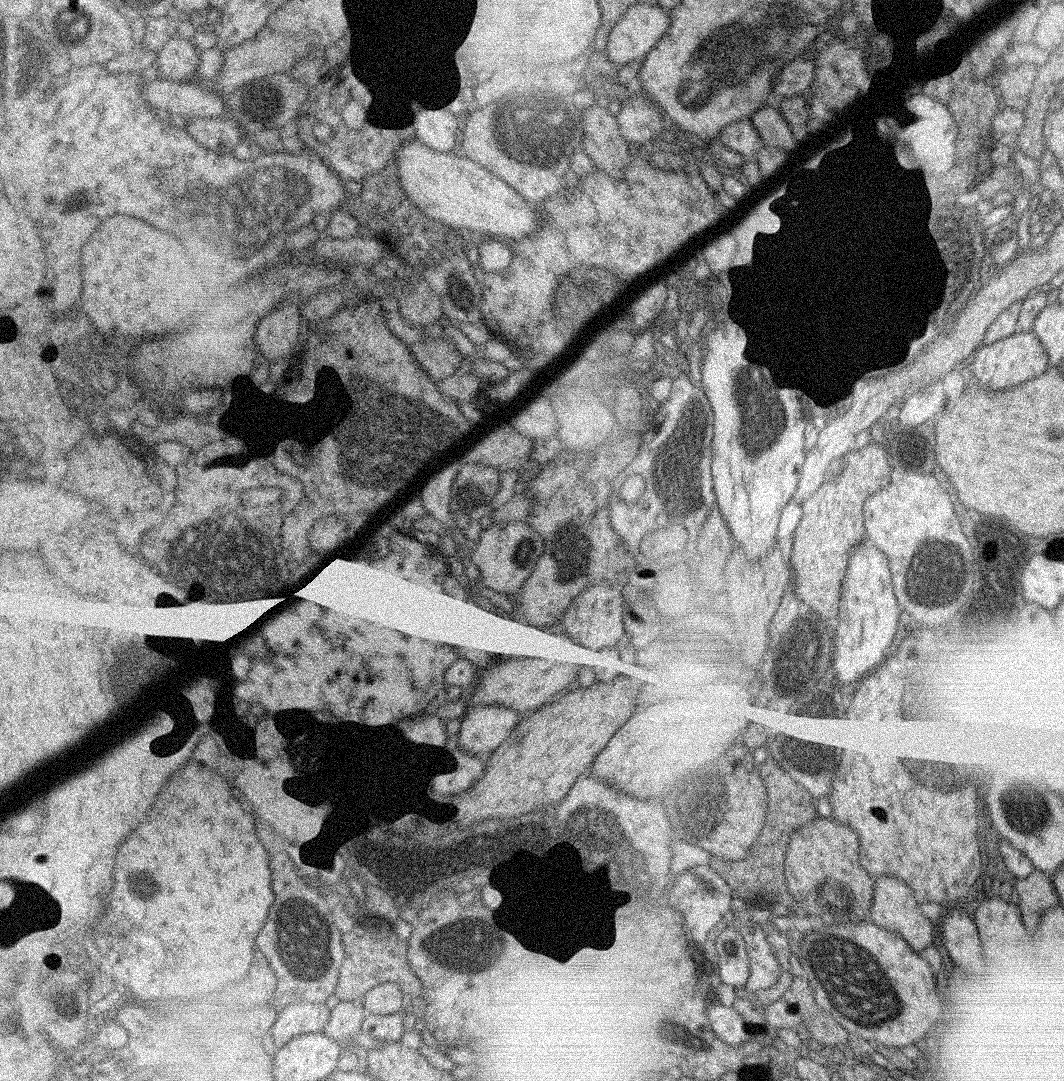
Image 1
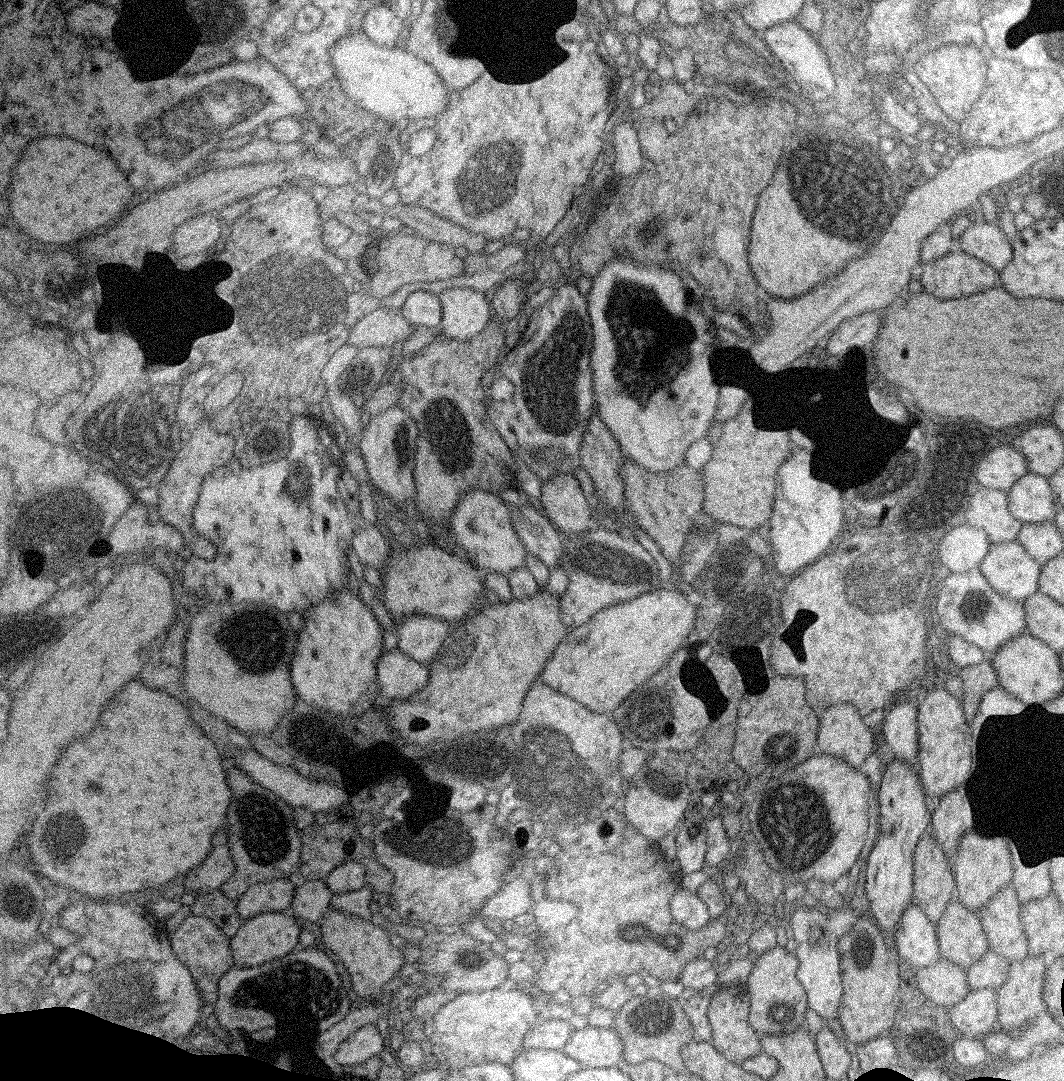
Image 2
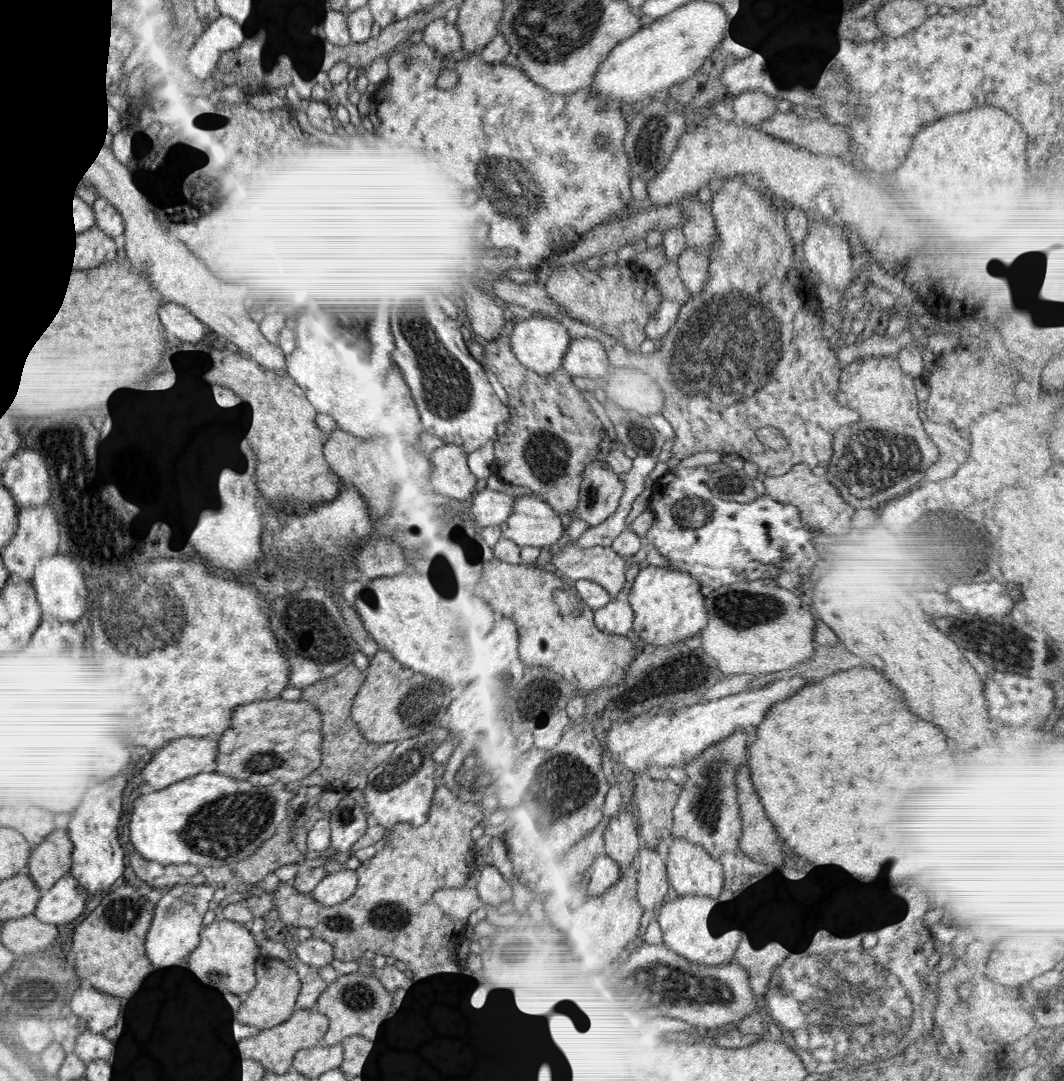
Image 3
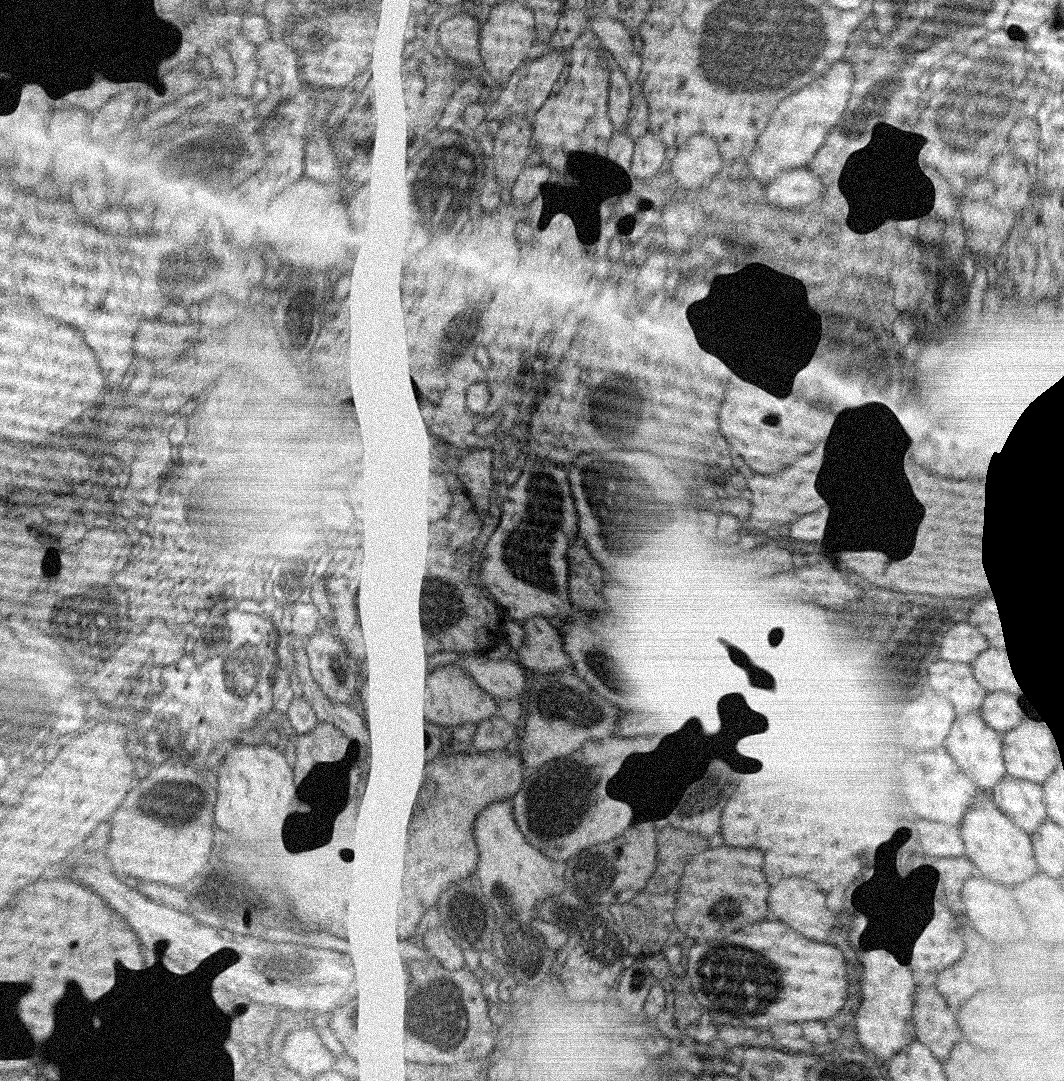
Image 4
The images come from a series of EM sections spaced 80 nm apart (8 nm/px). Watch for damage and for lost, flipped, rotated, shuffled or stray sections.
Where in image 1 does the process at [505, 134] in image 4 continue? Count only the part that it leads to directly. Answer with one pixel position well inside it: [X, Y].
[603, 144]

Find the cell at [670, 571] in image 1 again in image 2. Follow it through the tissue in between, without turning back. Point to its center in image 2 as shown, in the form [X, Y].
[565, 506]

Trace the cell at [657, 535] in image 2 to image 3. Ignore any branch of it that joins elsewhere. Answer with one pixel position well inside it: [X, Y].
[373, 466]

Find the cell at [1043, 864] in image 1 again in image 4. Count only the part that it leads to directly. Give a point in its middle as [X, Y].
[934, 788]

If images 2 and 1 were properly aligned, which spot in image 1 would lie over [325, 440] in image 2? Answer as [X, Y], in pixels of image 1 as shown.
[429, 550]

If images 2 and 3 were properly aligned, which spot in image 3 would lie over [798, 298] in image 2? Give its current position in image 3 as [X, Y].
[219, 283]

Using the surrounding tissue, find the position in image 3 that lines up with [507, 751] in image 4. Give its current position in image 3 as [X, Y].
[497, 566]

